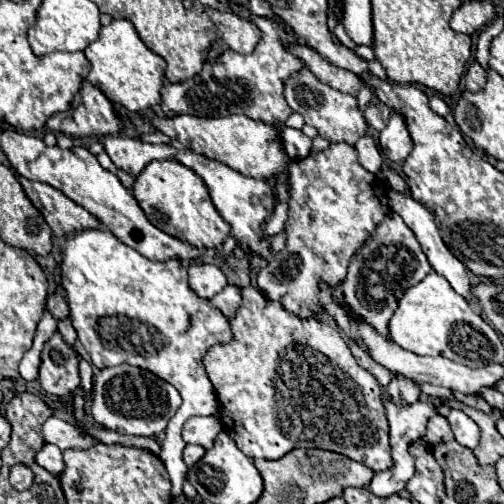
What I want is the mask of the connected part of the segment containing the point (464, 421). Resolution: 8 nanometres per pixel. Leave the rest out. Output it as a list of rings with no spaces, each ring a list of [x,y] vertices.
[[[451,408],[447,420],[449,420],[451,430],[455,434],[455,440],[459,444],[463,444],[467,448],[475,448],[479,444],[479,428],[477,428],[477,424],[465,412]]]

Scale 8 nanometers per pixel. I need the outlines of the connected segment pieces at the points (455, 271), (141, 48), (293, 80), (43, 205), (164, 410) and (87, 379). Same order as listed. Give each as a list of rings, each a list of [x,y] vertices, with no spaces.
[[[395,190],[389,192],[389,206],[391,206],[391,210],[397,212],[397,214],[405,220],[405,224],[413,230],[413,234],[417,236],[417,240],[419,240],[419,244],[421,244],[421,248],[423,248],[423,252],[425,252],[429,264],[433,266],[433,270],[435,270],[437,274],[445,276],[447,282],[451,284],[451,288],[453,288],[459,296],[463,296],[467,302],[475,302],[475,298],[473,298],[473,294],[471,294],[469,272],[467,272],[467,268],[465,268],[465,266],[463,266],[463,264],[461,264],[461,262],[449,252],[449,248],[443,244],[433,214],[431,214],[425,206],[421,206],[419,202],[415,202],[415,200],[411,198],[411,194],[397,194]]]
[[[113,20],[109,26],[103,26],[99,40],[85,50],[85,56],[91,62],[87,80],[111,102],[117,102],[133,112],[143,112],[161,104],[165,62],[141,42],[129,20]]]
[[[301,70],[289,78],[289,82],[285,84],[285,98],[289,106],[295,112],[303,114],[305,122],[317,128],[319,136],[329,142],[345,142],[349,146],[355,146],[357,140],[369,132],[365,114],[359,108],[357,98],[329,88],[327,84],[319,82],[309,70]]]
[[[15,172],[15,176],[21,182],[27,198],[43,214],[43,218],[49,224],[55,238],[69,236],[73,230],[99,228],[99,220],[95,216],[91,216],[83,206],[79,206],[71,198],[67,198],[61,190],[57,190],[45,182],[27,180],[27,178],[19,176],[17,172]]]
[[[129,364],[103,368],[97,372],[93,382],[93,404],[91,412],[97,424],[117,430],[121,434],[157,436],[167,428],[169,418],[181,406],[181,396],[169,382]]]
[[[79,358],[79,370],[81,370],[81,388],[89,394],[91,392],[91,376],[93,376],[93,372],[91,372],[91,366],[83,358]]]

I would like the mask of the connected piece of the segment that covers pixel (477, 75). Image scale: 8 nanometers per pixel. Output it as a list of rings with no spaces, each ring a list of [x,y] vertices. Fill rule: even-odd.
[[[471,62],[467,74],[465,74],[465,86],[469,92],[481,92],[485,88],[485,82],[487,82],[487,72],[477,64],[477,62]]]

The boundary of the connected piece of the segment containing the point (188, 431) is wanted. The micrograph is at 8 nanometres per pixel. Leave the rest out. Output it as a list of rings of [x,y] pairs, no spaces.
[[[193,416],[183,424],[183,440],[187,444],[199,444],[211,448],[215,436],[221,432],[221,422],[217,416]]]

